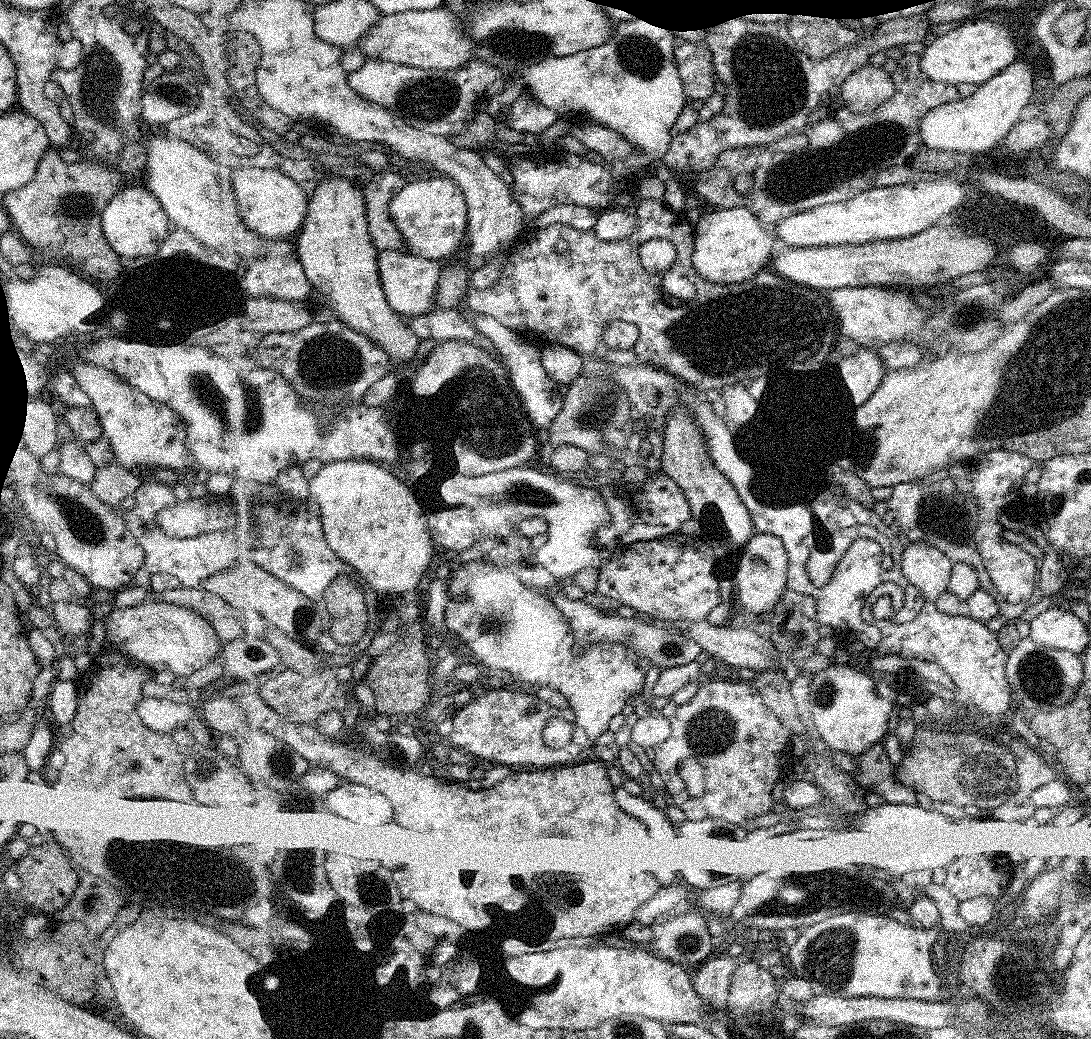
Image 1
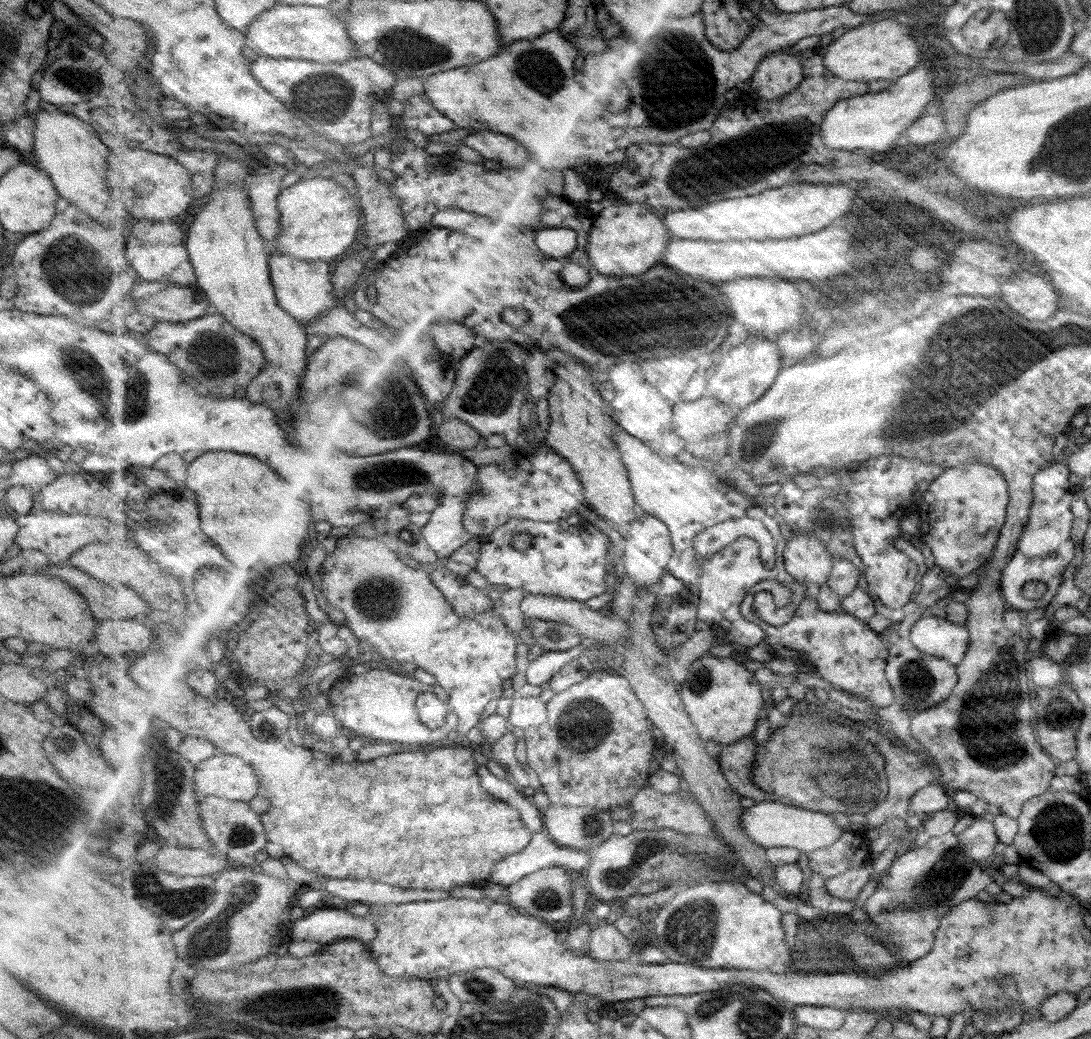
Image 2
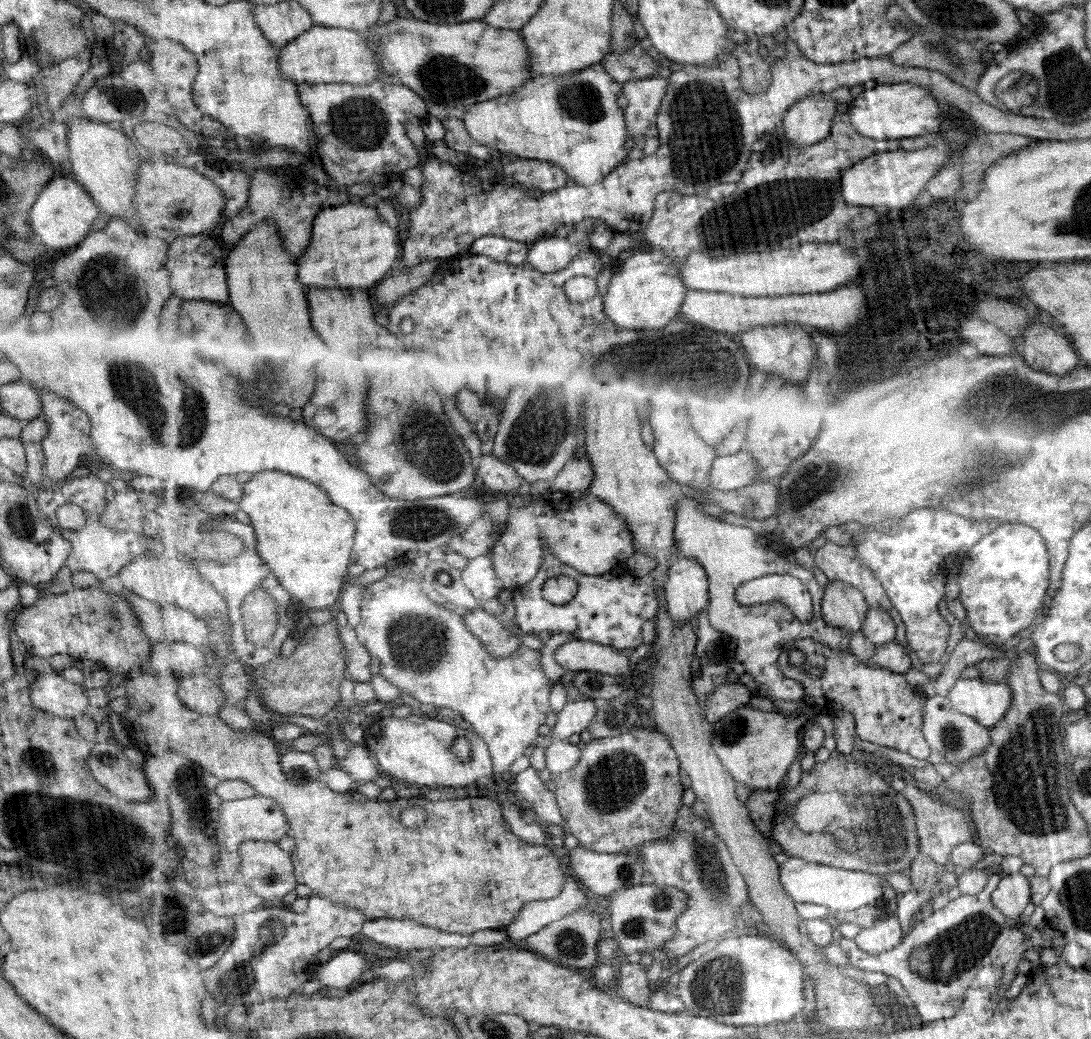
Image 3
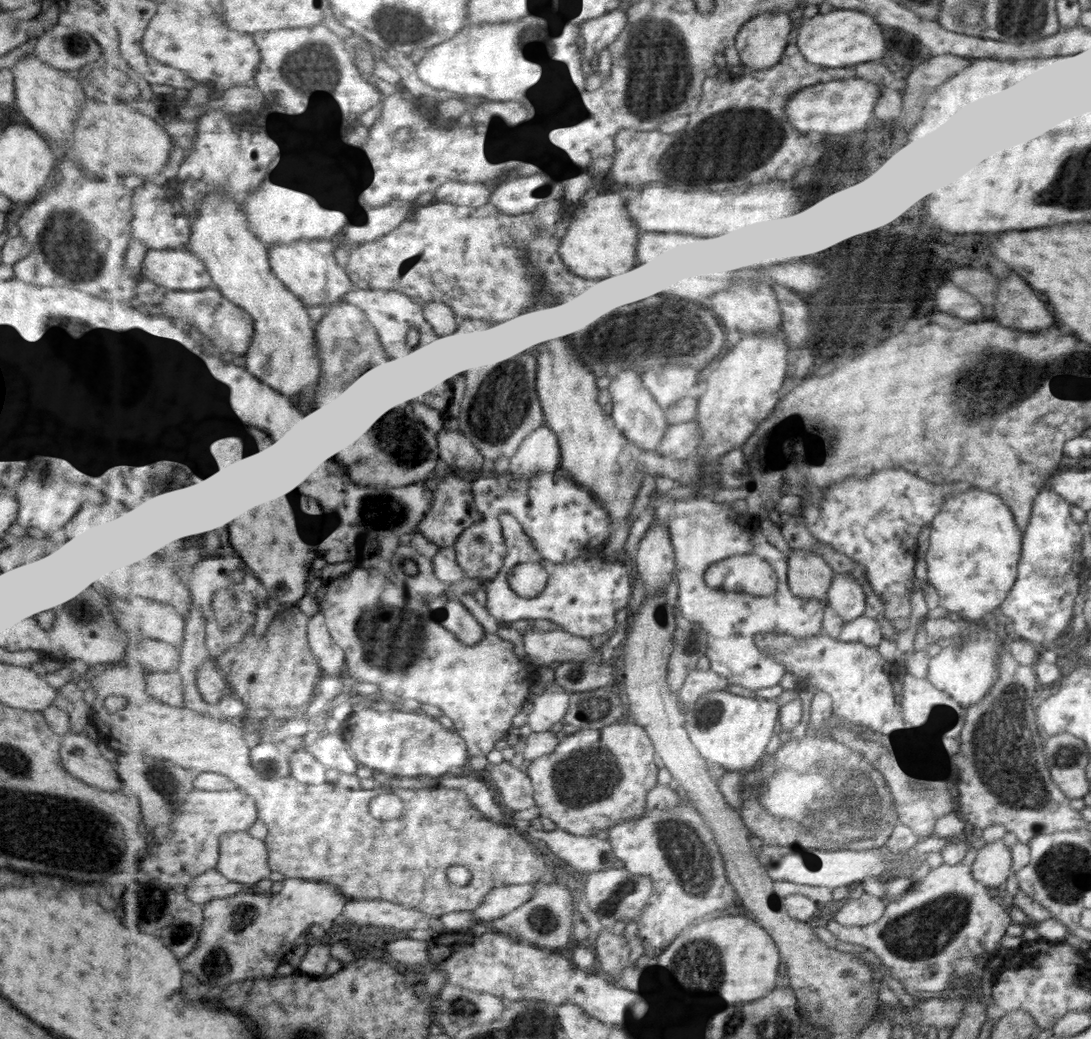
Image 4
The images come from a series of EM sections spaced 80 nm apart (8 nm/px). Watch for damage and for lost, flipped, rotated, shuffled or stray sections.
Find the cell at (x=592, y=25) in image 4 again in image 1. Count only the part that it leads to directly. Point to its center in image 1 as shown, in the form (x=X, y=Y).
(x=696, y=61)

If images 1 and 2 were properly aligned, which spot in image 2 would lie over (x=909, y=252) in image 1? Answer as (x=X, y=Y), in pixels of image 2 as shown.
(x=809, y=250)

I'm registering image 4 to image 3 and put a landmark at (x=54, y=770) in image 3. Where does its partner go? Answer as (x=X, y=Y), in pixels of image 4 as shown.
(x=25, y=765)

